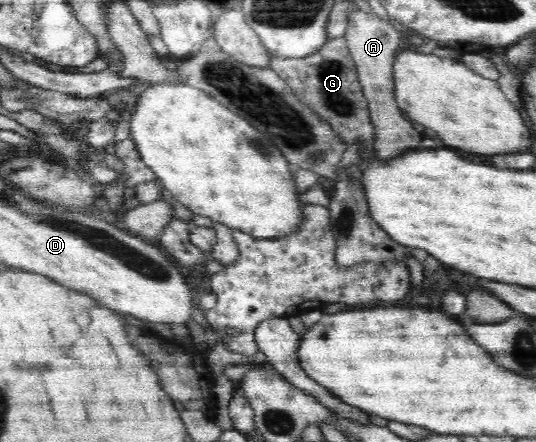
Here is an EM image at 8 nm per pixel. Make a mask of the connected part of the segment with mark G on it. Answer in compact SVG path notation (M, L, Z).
M345 36L329 39L316 53L307 57L273 56L271 70L285 81L299 102L330 126L345 147L357 145L359 157L362 159L374 157L374 128L359 82L357 65L351 56Z

